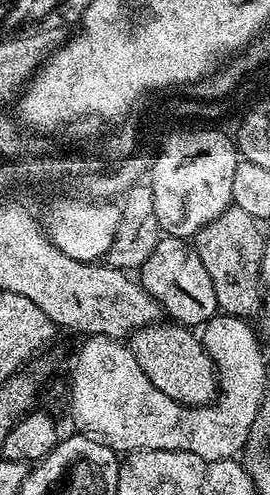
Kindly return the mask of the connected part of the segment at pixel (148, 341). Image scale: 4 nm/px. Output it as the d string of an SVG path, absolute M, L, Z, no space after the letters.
M158 320L133 331L127 339L129 351L135 356L143 376L155 384L171 400L184 406L208 406L219 393L217 370L205 350L204 341L192 329L169 320Z

